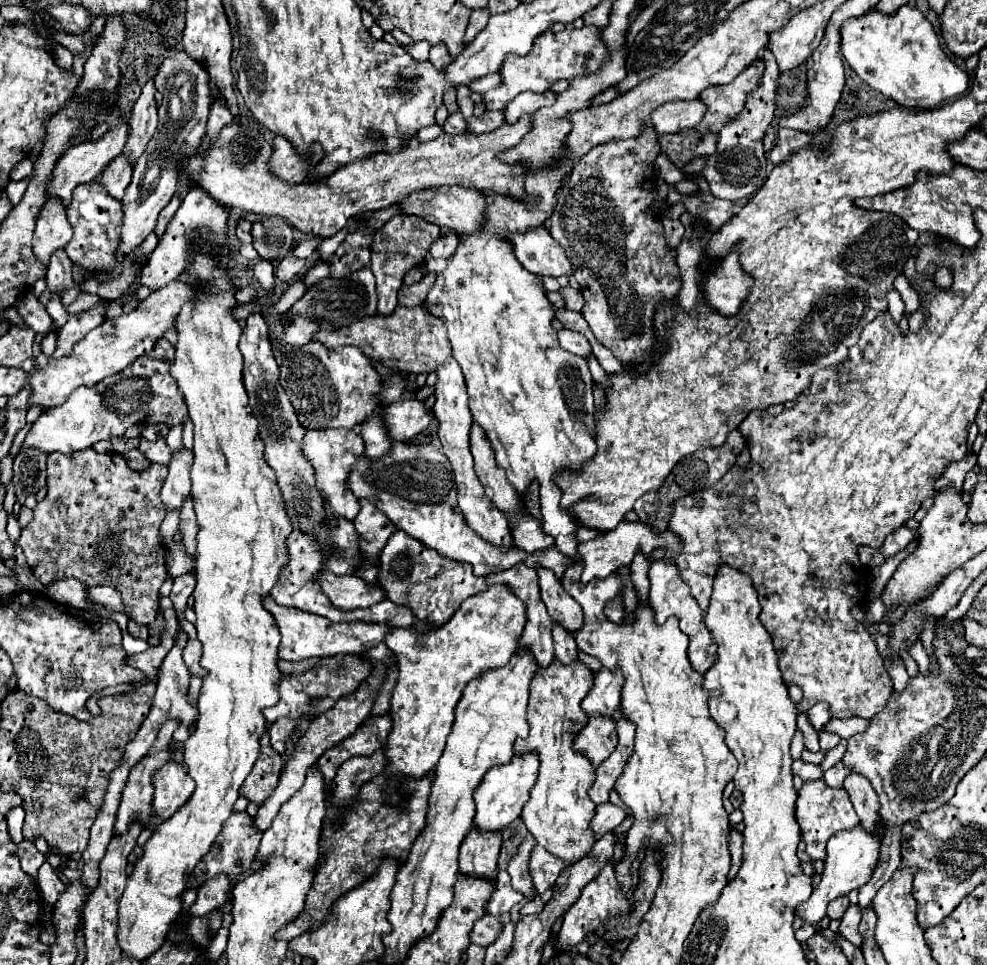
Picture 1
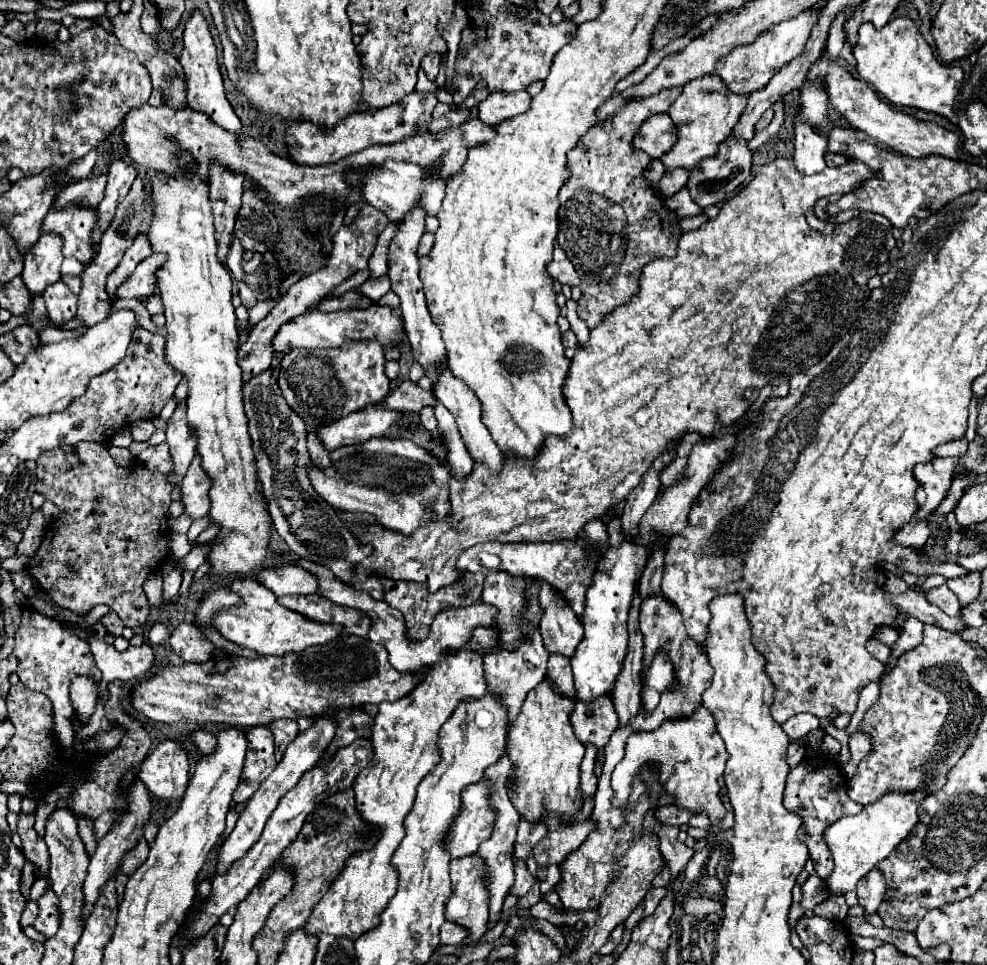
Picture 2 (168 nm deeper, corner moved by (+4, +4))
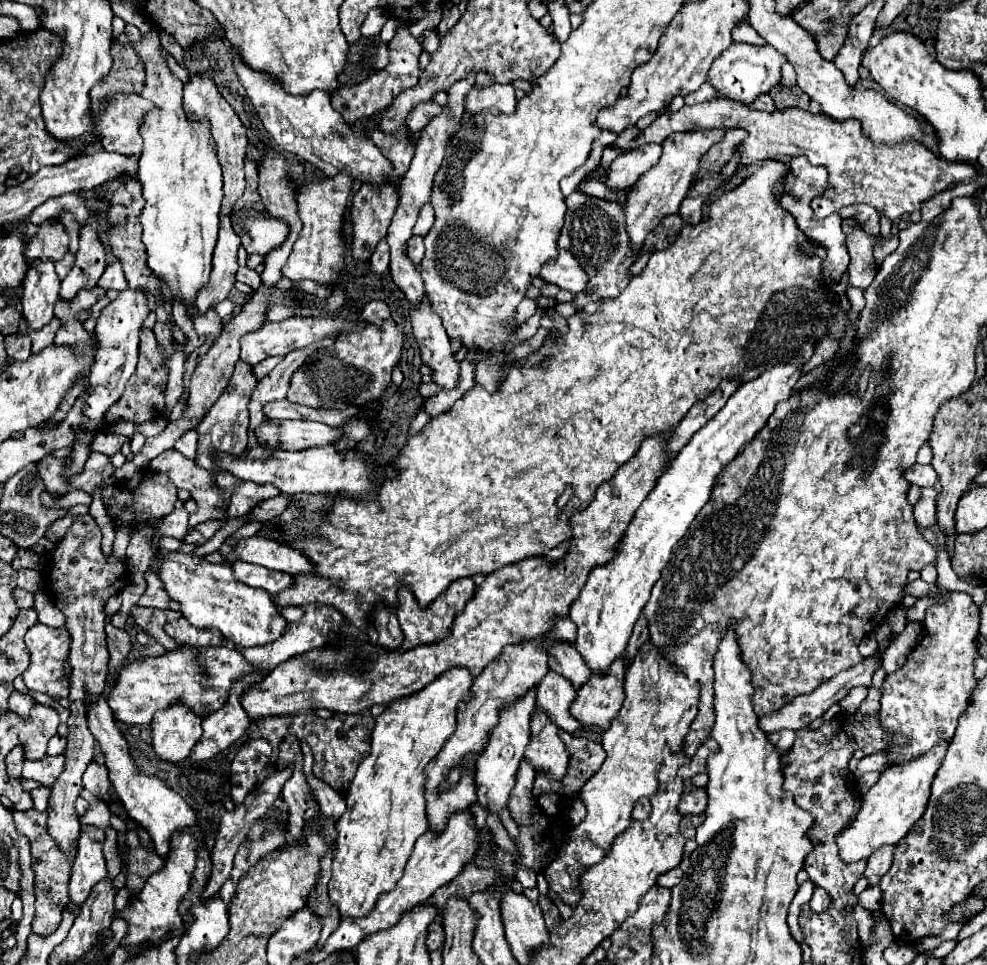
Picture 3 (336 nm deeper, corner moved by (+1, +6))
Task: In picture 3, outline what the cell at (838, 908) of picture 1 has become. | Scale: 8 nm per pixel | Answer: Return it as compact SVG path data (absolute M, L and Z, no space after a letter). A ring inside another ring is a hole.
M816 887L816 889L814 889L814 895L812 895L812 899L810 899L812 911L814 911L814 913L824 913L830 905L832 905L830 895L828 895L822 887Z

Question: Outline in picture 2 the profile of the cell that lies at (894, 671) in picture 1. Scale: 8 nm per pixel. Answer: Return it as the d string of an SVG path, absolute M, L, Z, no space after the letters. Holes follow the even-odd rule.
M869 641L869 643L867 643L867 651L869 651L875 659L879 659L881 663L887 663L887 659L889 659L889 655L891 655L891 649L889 649L887 645L883 645L881 641Z

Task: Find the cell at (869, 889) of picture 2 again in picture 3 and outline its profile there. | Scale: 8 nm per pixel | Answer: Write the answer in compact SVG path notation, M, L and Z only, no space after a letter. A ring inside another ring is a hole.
M884 845L884 849L872 853L872 857L866 863L866 871L864 877L868 879L870 885L878 885L880 877L890 869L892 863L892 849L888 849L888 845Z

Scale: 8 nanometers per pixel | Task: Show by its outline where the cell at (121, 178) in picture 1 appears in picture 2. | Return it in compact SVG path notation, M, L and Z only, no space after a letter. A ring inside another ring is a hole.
M107 175L75 181L69 187L65 187L65 191L61 191L61 195L57 195L57 203L53 203L53 209L61 209L73 201L79 207L97 207L97 203L103 197L105 183L107 183Z

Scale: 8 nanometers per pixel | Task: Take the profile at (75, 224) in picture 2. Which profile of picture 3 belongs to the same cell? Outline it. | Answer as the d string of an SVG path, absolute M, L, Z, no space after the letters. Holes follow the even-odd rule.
M58 219L44 221L38 227L36 235L28 241L28 263L32 263L34 259L60 261L68 251L68 243L70 237Z

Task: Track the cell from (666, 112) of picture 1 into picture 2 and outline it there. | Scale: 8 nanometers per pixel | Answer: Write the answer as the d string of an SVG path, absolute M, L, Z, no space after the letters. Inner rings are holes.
M661 113L653 115L641 125L637 139L633 139L633 147L645 151L651 159L659 159L661 155L665 155L665 151L673 147L675 141L677 141L677 127L673 125L667 113Z

